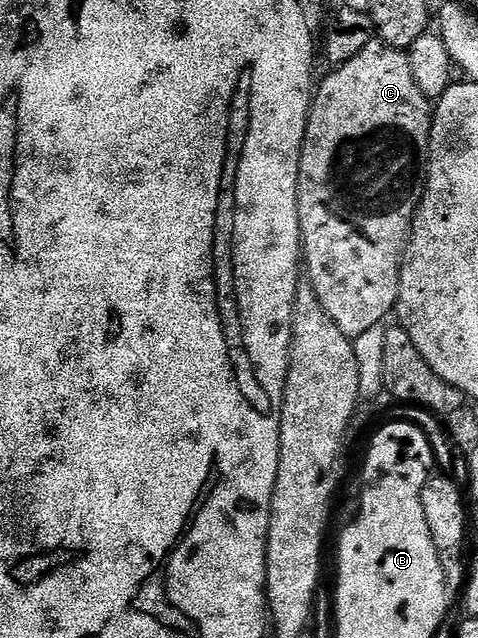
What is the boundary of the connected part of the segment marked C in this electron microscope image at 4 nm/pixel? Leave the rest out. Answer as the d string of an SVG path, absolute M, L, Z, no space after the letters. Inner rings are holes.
M374 40L354 56L354 60L343 62L335 67L324 79L319 79L312 95L312 107L308 110L308 127L304 133L303 185L300 186L300 206L298 212L303 219L302 232L307 243L308 255L303 257L303 269L306 280L314 288L314 296L318 296L318 304L326 308L326 316L342 328L348 338L356 339L374 325L385 321L387 314L391 315L396 309L398 292L400 291L400 268L405 249L408 245L408 235L412 228L412 218L416 215L416 206L420 202L420 195L424 189L424 175L426 173L426 151L428 137L432 131L433 107L426 96L418 90L414 75L410 68L407 53L395 50L393 46L379 40Z

